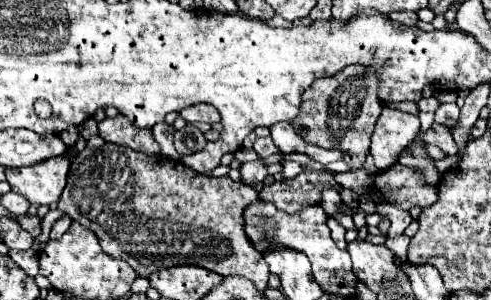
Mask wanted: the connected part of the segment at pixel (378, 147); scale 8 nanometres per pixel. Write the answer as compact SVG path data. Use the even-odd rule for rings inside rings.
M383 106L377 120L375 132L371 136L371 156L375 158L377 170L387 170L397 162L397 156L407 148L419 132L417 114L401 112L391 106Z

